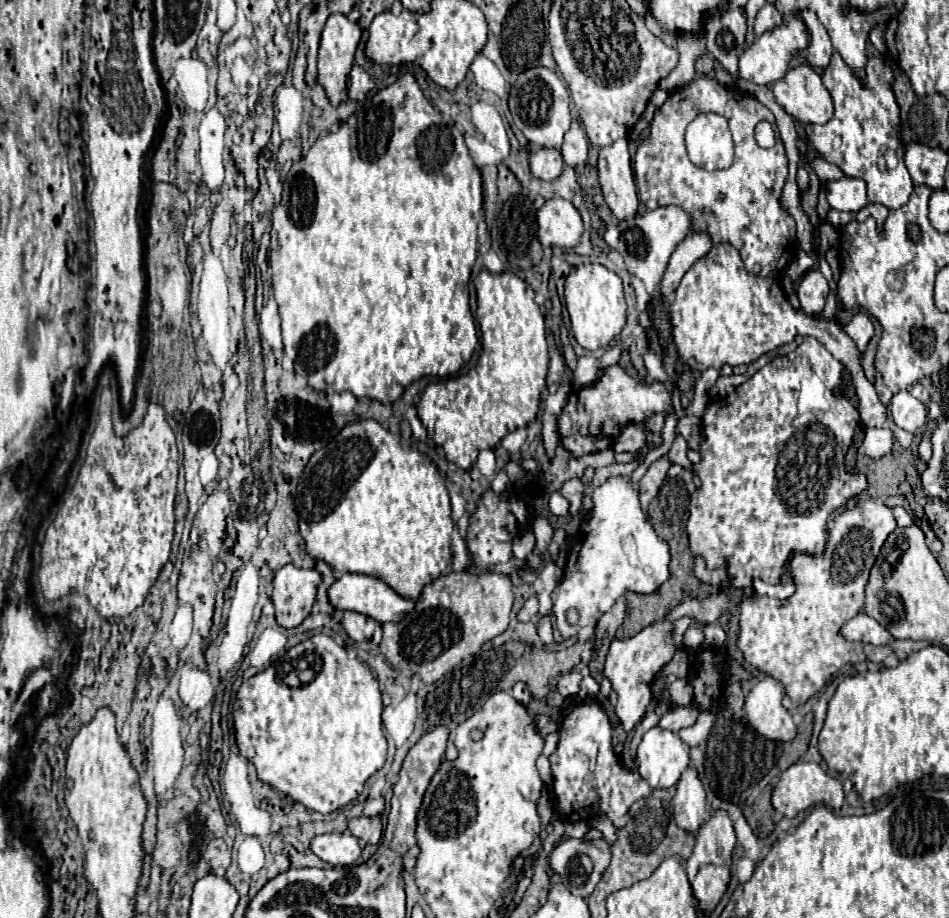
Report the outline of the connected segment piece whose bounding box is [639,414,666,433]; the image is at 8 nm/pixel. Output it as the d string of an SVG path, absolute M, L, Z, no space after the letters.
M654 414L648 422L642 422L639 425L643 425L650 432L661 433L664 428L664 418L666 414Z

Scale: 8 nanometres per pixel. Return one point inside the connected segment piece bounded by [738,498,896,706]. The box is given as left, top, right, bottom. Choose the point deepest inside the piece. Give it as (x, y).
(797, 641)

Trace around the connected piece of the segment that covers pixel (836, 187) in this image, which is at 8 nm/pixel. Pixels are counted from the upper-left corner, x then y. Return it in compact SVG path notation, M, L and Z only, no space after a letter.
M840 178L840 180L828 180L822 182L822 188L826 190L826 200L830 208L834 210L848 210L848 212L858 212L868 204L866 198L866 186L860 178Z

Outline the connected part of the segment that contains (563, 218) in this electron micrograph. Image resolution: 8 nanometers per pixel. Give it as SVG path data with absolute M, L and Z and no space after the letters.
M550 198L536 212L538 240L542 246L574 248L582 236L582 218L572 202L564 198Z

